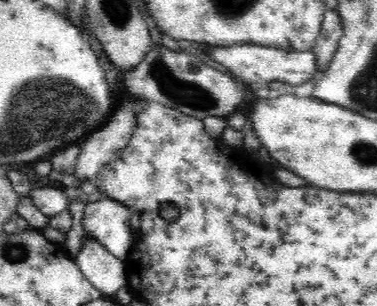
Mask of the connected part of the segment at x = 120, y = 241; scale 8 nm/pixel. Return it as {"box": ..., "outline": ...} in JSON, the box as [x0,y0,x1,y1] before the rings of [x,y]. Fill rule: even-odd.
{"box":[81,199,136,261],"outline":[[[112,199],[88,202],[81,221],[85,236],[124,261],[136,241],[130,212],[130,208]]]}

